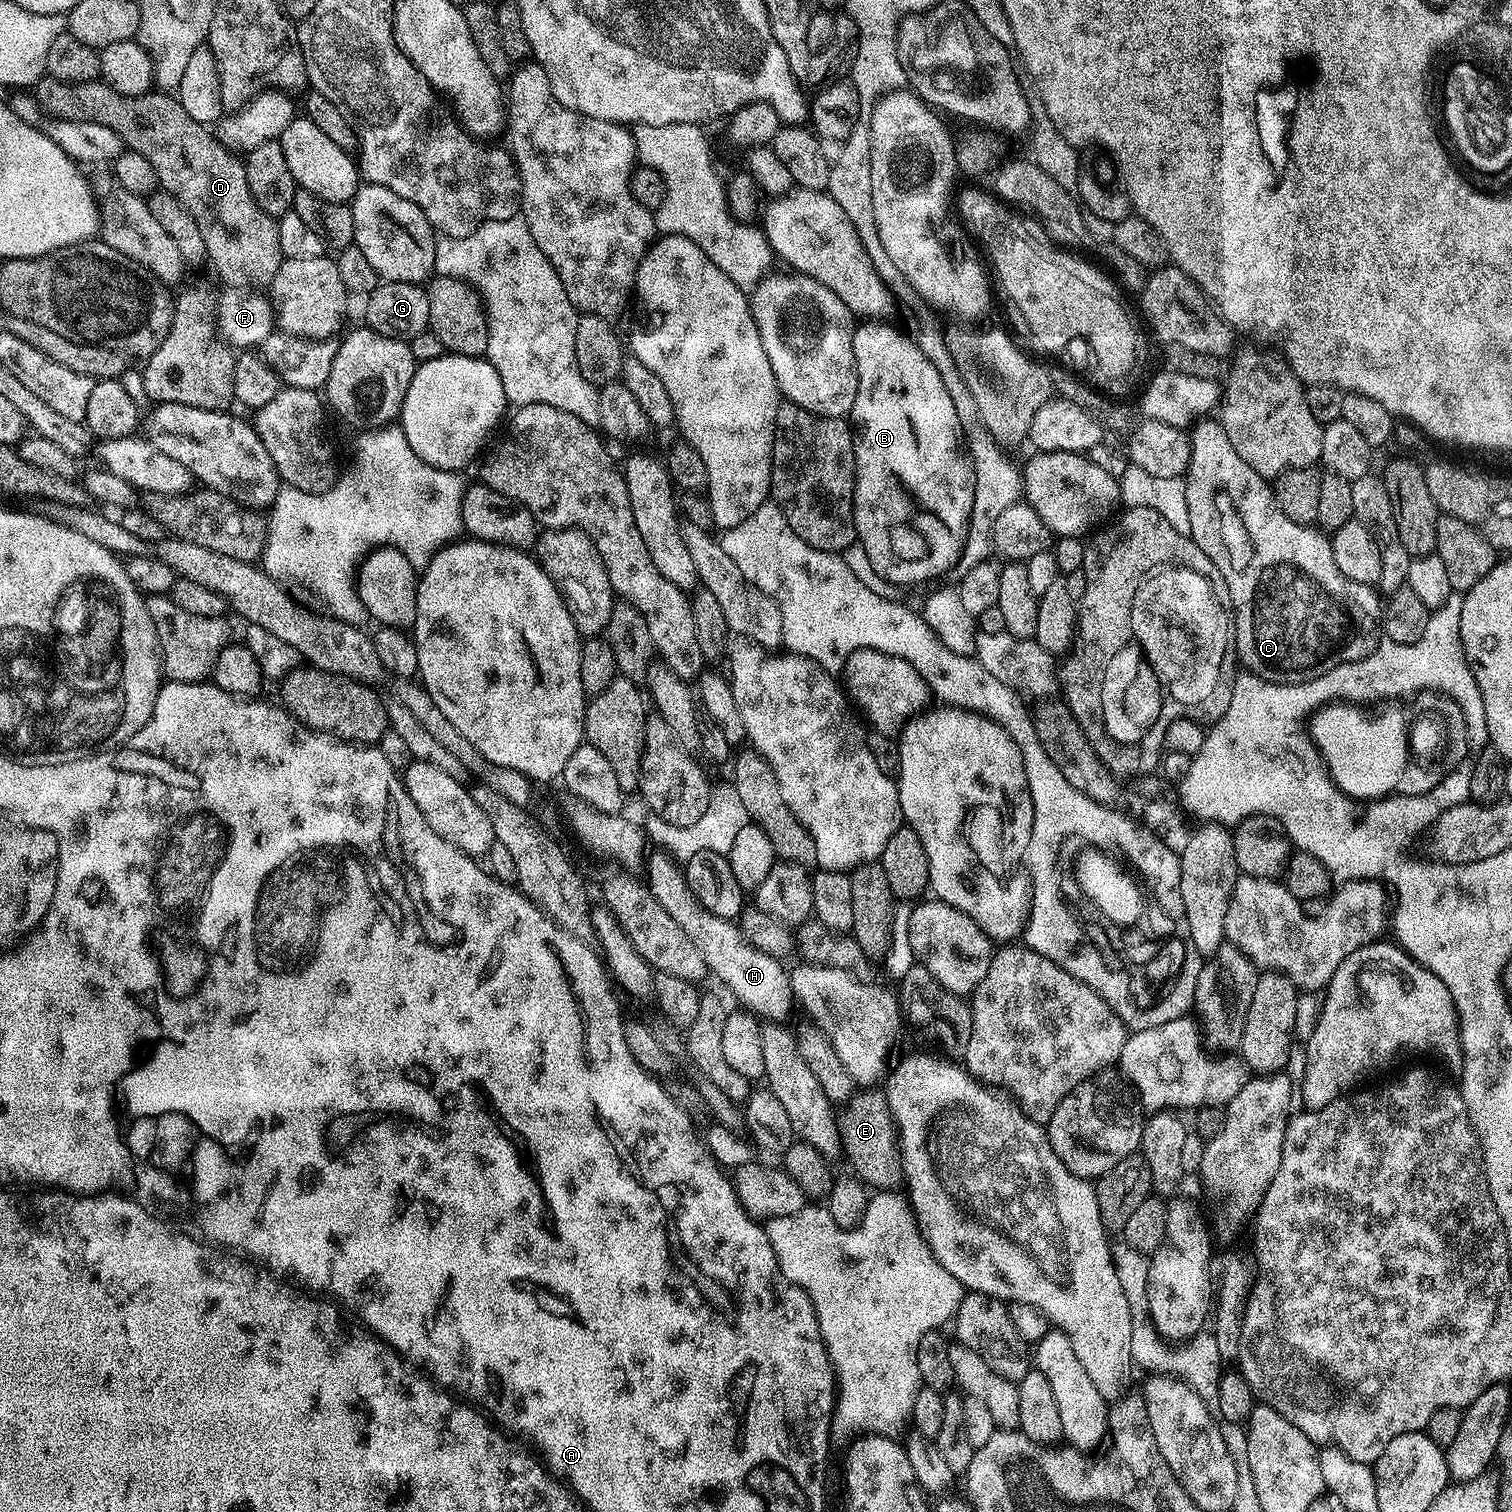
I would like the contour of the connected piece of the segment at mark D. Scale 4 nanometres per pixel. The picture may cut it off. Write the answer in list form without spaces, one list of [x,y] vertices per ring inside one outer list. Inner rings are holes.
[[[42,78],[34,85],[36,103],[46,116],[53,120],[88,122],[107,126],[118,134],[121,145],[127,151],[142,154],[154,168],[156,183],[165,192],[175,196],[179,204],[194,218],[198,234],[202,234],[203,255],[208,256],[218,279],[225,289],[264,290],[271,285],[274,274],[278,274],[281,262],[280,243],[276,230],[277,221],[266,215],[254,202],[250,186],[246,182],[243,163],[223,144],[210,135],[205,125],[188,119],[175,95],[164,90],[145,92],[142,96],[123,96],[103,82],[91,80],[85,84],[62,84],[51,78]]]

